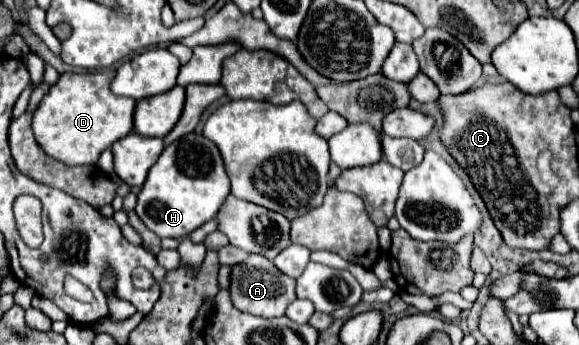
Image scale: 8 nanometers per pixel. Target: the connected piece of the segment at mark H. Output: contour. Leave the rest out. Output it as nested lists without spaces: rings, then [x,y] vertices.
[[[191,132],[167,146],[161,158],[153,164],[137,196],[135,212],[159,238],[179,240],[209,222],[217,214],[229,190],[229,178],[225,174],[219,150],[205,136]]]

